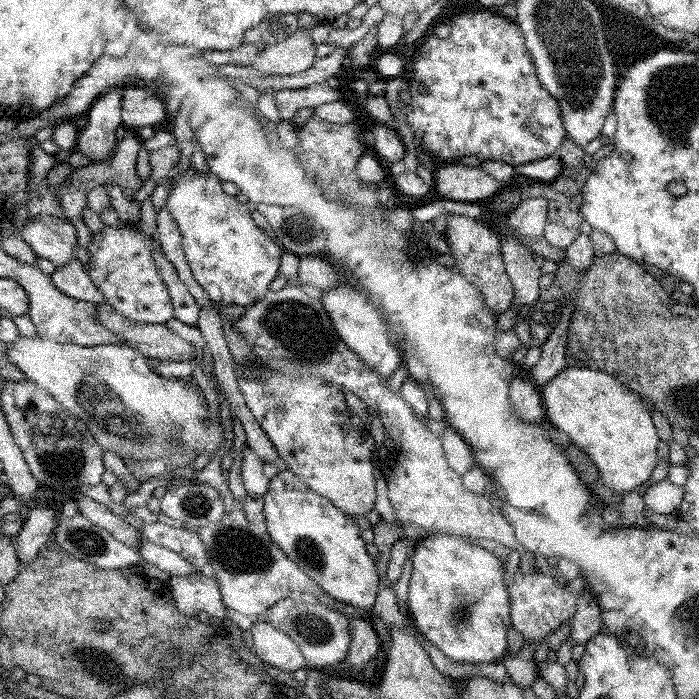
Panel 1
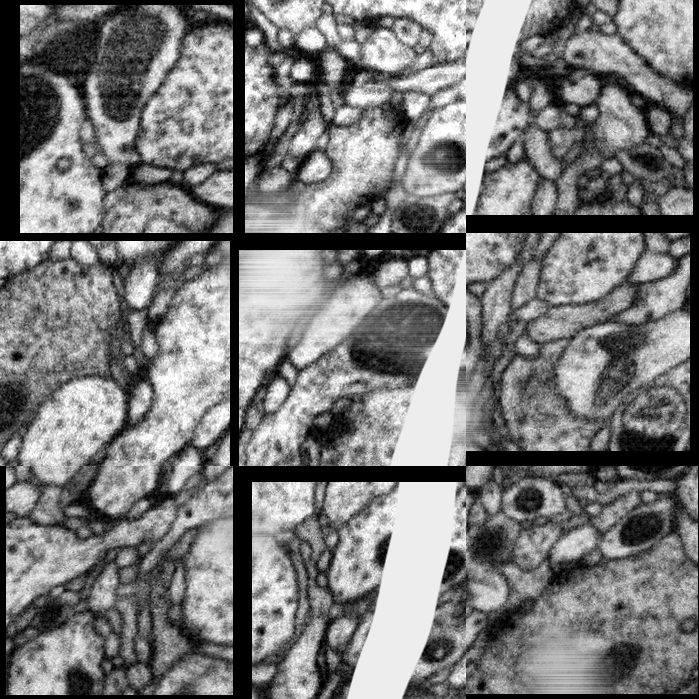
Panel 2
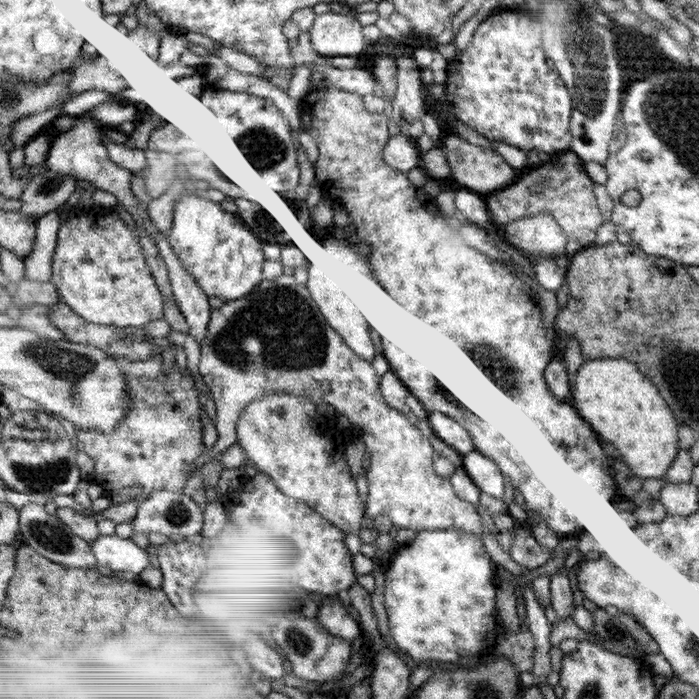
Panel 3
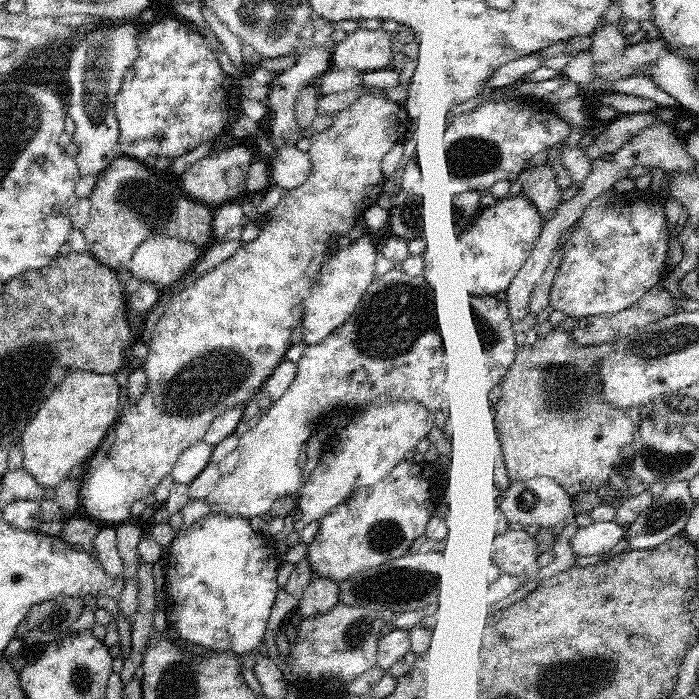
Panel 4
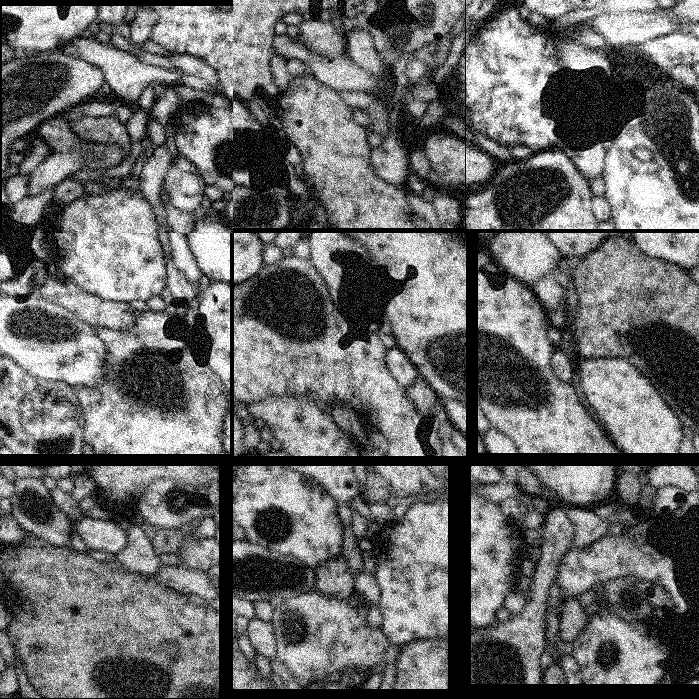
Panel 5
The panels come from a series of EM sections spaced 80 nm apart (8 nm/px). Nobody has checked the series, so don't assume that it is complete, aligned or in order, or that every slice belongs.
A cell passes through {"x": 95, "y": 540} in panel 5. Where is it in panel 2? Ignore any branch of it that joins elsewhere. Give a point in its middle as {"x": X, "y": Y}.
{"x": 578, "y": 542}

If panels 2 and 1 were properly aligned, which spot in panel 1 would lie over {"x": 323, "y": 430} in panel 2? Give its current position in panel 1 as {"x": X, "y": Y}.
{"x": 363, "y": 429}

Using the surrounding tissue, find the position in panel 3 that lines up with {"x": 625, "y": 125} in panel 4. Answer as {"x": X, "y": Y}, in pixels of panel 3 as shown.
{"x": 104, "y": 135}

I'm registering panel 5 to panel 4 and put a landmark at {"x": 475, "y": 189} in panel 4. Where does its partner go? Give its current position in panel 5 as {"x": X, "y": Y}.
{"x": 236, "y": 183}

